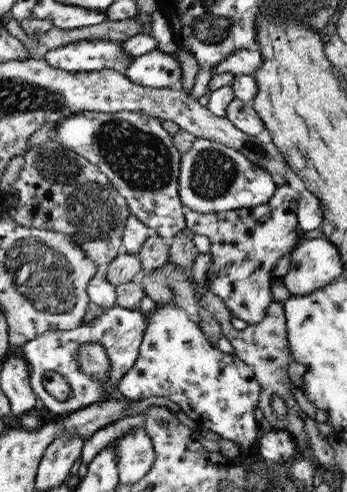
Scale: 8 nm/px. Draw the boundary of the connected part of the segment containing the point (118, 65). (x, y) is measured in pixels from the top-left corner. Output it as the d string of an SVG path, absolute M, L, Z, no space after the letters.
M81 40L70 44L43 50L46 64L68 72L94 72L112 69L119 73L126 72L134 56L121 48L122 42L109 40Z

